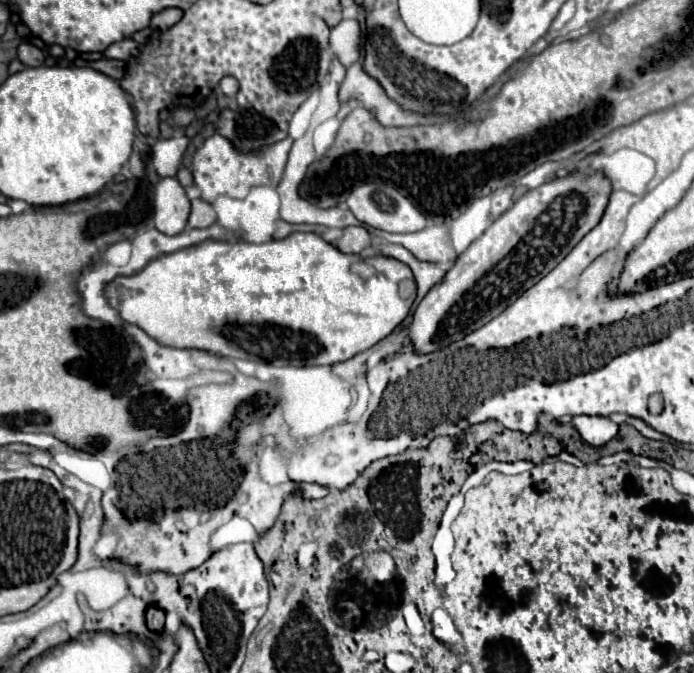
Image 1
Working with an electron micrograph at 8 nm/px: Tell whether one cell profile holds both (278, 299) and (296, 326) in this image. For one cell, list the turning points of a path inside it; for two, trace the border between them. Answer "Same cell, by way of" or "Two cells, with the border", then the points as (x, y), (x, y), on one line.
Same cell, by way of (282, 321)

